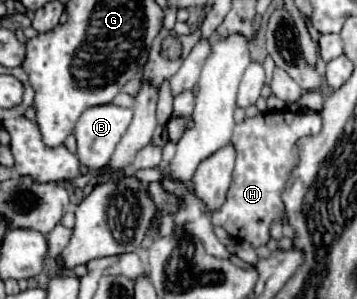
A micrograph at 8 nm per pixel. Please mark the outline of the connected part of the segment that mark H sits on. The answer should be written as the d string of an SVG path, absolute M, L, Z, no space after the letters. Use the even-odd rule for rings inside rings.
M281 110L281 112L265 112L257 114L253 118L245 118L241 124L235 124L233 130L233 144L237 150L237 162L233 170L233 182L227 192L225 204L213 212L211 222L213 226L221 226L229 232L231 238L235 240L245 240L249 244L263 246L269 240L269 226L275 220L283 220L283 202L281 202L281 190L283 184L287 182L287 176L291 168L297 164L295 156L295 142L301 136L313 136L321 130L321 120L319 114L305 114L305 112L291 112L291 110Z

